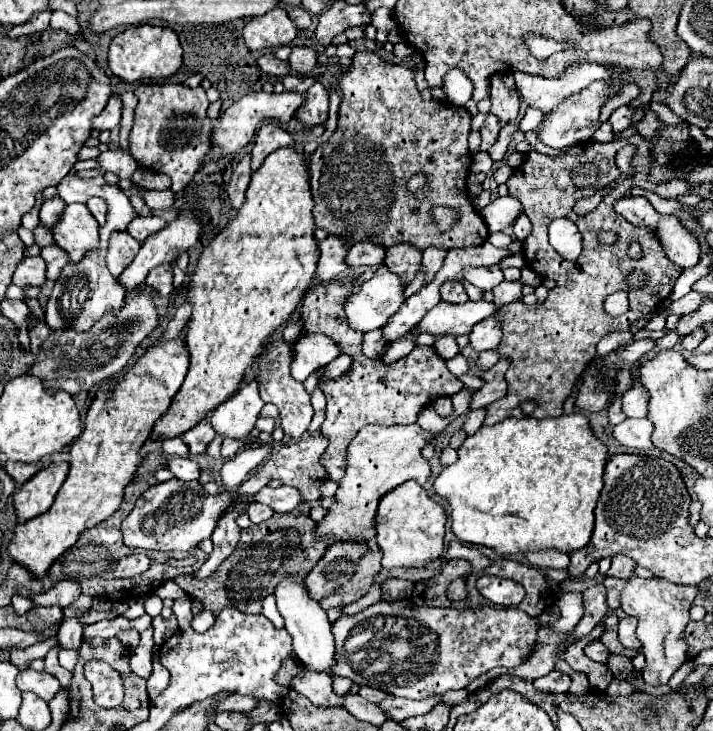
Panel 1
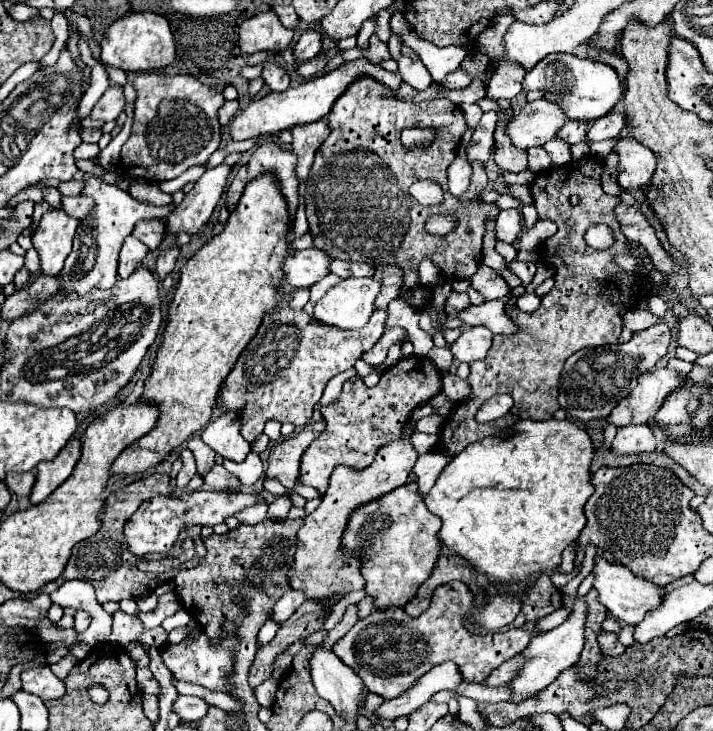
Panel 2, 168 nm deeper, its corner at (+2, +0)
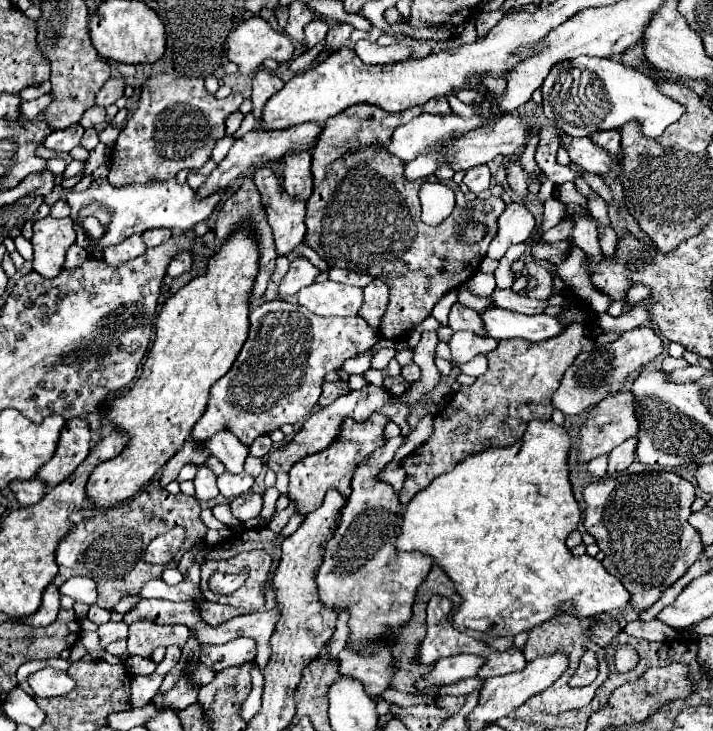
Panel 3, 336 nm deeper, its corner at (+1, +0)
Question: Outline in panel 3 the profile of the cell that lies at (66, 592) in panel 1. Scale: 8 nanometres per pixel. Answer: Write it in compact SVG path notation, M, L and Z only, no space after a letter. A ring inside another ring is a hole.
M71 577L59 589L61 589L63 595L69 595L75 601L83 601L83 603L89 603L89 605L95 603L95 599L97 599L95 581L89 579L89 577Z

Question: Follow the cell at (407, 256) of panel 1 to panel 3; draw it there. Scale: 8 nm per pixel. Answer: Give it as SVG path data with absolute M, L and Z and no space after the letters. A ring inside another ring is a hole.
M375 279L371 285L363 289L363 305L359 309L359 315L367 321L369 327L377 329L387 309L387 303L389 303L387 285L381 279Z

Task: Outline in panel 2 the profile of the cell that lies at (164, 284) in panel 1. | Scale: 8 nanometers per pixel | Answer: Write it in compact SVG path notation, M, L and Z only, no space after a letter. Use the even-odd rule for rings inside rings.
M168 247L168 249L162 249L162 251L160 251L160 255L158 255L158 259L156 259L156 277L158 277L160 281L164 281L164 277L174 271L178 253L180 253L178 247Z

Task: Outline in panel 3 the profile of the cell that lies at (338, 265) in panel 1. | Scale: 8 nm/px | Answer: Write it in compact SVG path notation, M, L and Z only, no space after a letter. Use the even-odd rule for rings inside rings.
M297 259L297 261L293 261L289 273L283 277L283 281L281 281L279 289L277 289L279 297L281 299L293 297L299 289L311 285L319 273L321 271L315 265L311 265L309 259Z

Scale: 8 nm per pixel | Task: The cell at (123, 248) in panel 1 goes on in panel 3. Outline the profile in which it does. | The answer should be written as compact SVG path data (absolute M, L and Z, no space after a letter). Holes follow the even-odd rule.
M131 235L129 239L125 239L123 243L119 245L109 245L105 247L103 255L105 255L105 261L111 263L111 265L119 265L119 263L125 263L129 259L135 259L139 255L145 253L145 243L141 239L141 235Z

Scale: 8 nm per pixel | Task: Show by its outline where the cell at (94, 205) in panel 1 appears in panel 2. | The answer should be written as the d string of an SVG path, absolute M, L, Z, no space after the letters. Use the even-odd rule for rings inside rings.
M78 195L78 197L64 197L62 199L62 209L76 217L76 219L86 219L88 215L92 215L94 211L94 199L90 199L88 195Z

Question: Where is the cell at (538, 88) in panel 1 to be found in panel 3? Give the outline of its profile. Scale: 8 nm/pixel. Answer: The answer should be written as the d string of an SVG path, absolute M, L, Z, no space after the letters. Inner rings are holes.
M579 57L557 63L543 87L543 111L567 137L591 137L595 131L621 131L625 123L639 121L645 139L657 139L671 123L679 121L685 107L659 91L657 83L615 59Z

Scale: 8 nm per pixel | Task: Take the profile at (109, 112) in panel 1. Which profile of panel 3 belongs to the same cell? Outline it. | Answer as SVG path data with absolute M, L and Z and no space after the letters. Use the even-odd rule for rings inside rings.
M109 77L97 93L97 105L107 107L107 105L115 103L119 97L123 97L123 87L125 87L123 77Z

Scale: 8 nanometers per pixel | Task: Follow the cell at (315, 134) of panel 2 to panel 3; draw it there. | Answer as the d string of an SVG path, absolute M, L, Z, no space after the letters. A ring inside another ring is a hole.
M309 151L285 157L283 187L291 199L307 201L311 197L313 175L311 175L311 153Z

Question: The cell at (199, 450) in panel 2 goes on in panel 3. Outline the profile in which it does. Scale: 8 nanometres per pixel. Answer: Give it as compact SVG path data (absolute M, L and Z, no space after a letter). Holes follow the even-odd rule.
M199 465L199 471L197 471L197 477L193 479L193 483L195 483L195 499L197 501L209 501L219 495L219 489L215 485L215 475L205 465Z

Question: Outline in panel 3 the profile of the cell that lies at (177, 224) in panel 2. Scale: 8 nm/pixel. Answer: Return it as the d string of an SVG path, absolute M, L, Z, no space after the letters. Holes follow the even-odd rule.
M301 123L301 125L293 125L287 129L275 129L275 131L249 131L245 133L241 139L235 139L235 145L231 147L229 155L219 163L219 167L209 175L209 179L199 187L199 195L211 195L213 191L219 191L223 187L233 185L243 173L247 173L249 169L263 165L263 163L271 163L271 161L279 161L283 159L287 153L295 153L295 151L307 151L313 147L313 143L317 141L319 133L323 131L321 123Z

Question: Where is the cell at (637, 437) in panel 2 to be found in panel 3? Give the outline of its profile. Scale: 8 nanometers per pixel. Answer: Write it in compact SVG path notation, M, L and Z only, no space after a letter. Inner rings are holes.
M631 437L627 439L625 443L621 443L619 447L615 447L611 453L609 453L609 465L607 465L607 475L615 475L615 473L621 473L625 471L633 461L635 461L635 443L637 439Z

